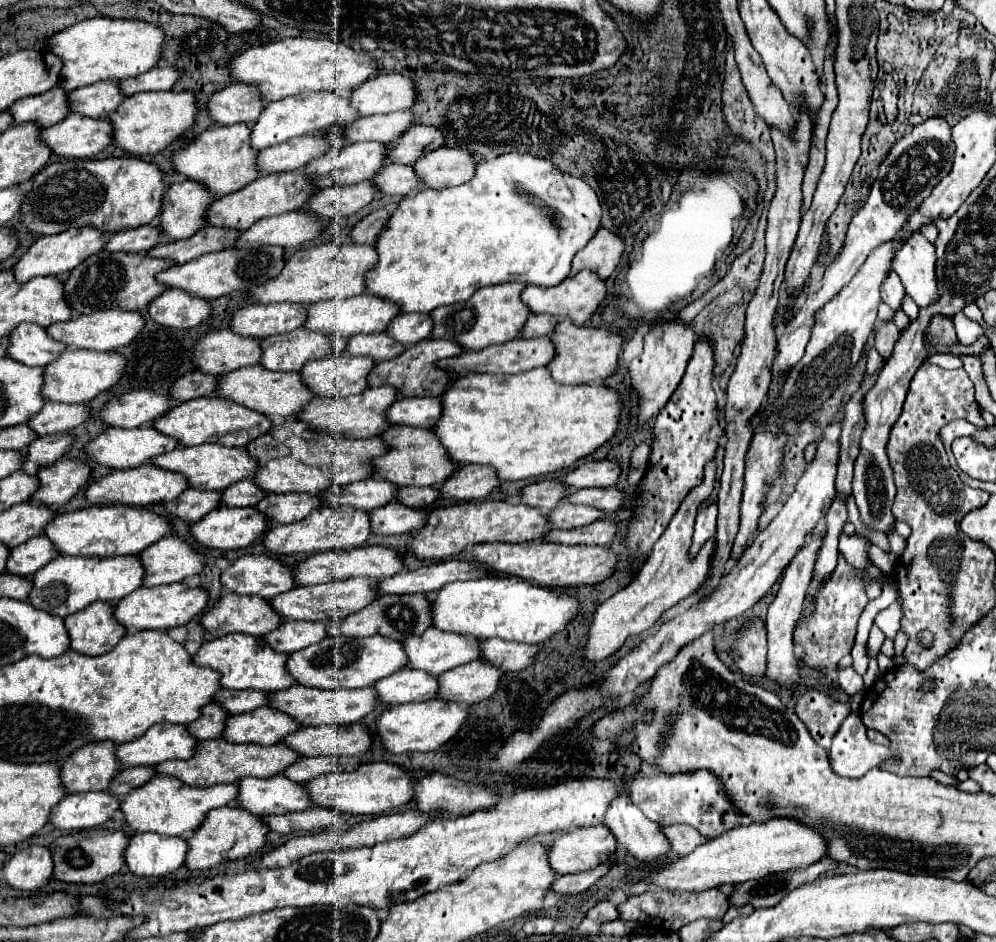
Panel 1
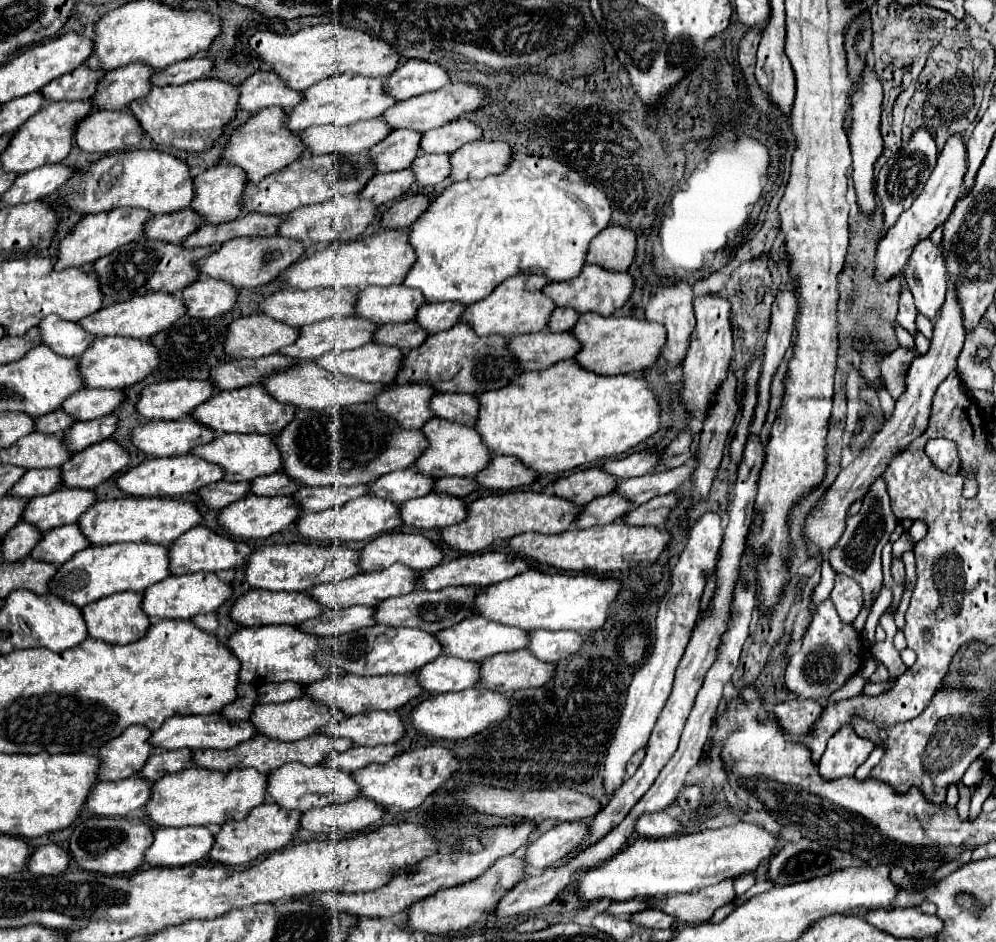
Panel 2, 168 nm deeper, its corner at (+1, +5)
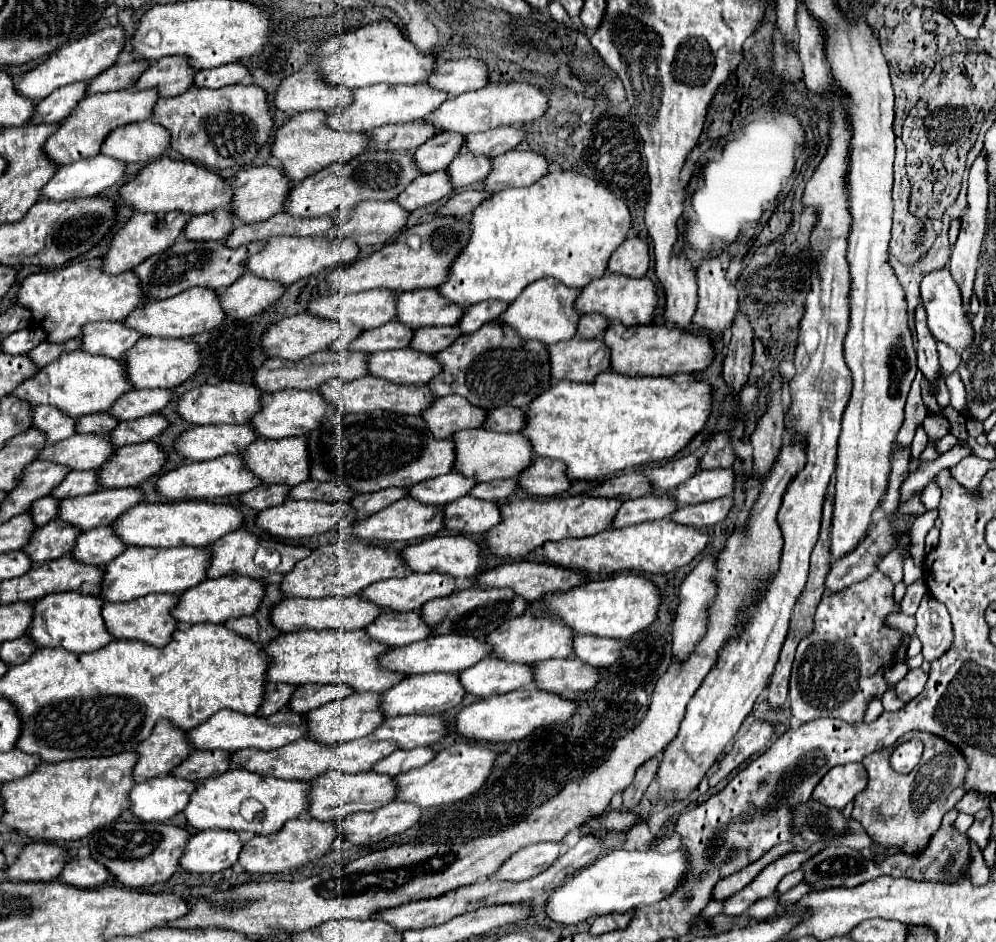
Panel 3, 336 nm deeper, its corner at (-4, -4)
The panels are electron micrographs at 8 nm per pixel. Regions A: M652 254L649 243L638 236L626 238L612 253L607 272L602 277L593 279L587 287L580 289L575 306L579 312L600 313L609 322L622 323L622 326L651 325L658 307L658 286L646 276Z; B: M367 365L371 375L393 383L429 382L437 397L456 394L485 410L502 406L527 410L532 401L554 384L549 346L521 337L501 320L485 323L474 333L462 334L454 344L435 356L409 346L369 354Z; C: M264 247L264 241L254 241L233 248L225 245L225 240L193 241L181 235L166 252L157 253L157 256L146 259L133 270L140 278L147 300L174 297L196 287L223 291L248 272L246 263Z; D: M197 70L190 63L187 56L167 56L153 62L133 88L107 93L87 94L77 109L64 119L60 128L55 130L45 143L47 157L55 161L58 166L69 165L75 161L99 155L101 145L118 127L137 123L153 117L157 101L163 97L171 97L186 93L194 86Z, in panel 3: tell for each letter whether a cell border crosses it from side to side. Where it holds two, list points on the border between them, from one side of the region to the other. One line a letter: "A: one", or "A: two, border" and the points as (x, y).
A: two, border (607, 272), (625, 274), (632, 277), (645, 276)
B: two, border (435, 356), (442, 369), (429, 382)
C: one
D: two, border (133, 88), (154, 87), (160, 98)

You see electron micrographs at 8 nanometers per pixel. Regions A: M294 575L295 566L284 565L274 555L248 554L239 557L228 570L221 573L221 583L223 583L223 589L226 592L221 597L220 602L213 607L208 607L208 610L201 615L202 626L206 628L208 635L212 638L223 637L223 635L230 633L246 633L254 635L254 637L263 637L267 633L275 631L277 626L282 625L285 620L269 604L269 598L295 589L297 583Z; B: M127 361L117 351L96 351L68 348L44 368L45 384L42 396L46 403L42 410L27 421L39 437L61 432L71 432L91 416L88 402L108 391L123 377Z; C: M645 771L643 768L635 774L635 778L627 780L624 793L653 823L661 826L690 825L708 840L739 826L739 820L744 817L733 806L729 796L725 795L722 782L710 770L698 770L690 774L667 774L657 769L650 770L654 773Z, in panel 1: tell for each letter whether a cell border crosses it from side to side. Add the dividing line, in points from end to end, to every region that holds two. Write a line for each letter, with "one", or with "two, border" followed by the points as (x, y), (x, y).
A: two, border (226, 591), (238, 594), (254, 594), (268, 600)
B: two, border (46, 400), (68, 403), (87, 402)
C: one

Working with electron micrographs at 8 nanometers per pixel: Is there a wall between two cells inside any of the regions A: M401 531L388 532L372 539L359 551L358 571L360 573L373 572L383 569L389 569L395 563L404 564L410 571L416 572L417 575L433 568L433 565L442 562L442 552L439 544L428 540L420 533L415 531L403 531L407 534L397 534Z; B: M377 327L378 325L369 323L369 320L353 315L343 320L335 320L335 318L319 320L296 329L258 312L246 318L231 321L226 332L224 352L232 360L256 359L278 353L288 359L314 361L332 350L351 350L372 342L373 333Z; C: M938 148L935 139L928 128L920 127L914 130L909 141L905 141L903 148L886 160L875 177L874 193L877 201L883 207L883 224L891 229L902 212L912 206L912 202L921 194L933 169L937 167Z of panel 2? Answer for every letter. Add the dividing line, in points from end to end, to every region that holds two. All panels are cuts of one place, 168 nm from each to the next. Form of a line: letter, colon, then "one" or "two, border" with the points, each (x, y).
A: one
B: two, border (298, 329), (297, 337), (291, 343), (283, 346), (278, 352)
C: one

